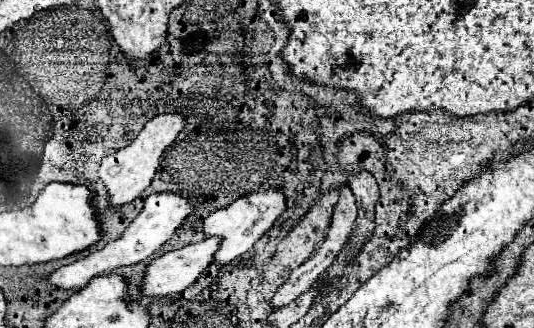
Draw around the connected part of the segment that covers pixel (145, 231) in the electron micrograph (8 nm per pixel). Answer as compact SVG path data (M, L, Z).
M174 192L152 194L146 198L146 206L142 208L142 212L134 218L134 222L130 222L130 226L124 230L124 234L116 242L110 242L102 250L96 250L96 252L88 254L86 258L80 258L68 266L58 268L54 274L50 274L48 280L60 288L84 288L92 278L96 278L100 274L112 272L122 266L132 266L132 264L144 262L154 252L158 252L162 248L162 244L166 244L172 238L172 234L182 226L182 222L194 210L196 210L196 200L190 200L182 194L174 194Z

